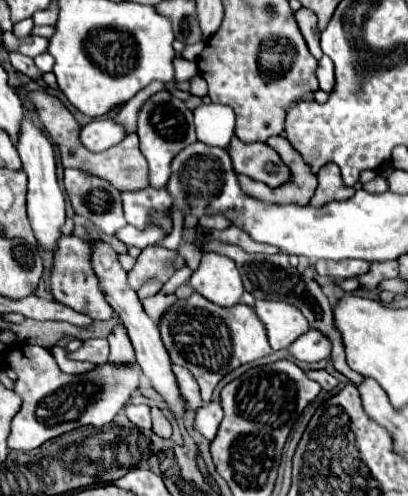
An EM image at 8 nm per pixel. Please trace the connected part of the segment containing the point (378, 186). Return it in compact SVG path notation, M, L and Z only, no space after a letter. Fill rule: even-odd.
M376 175L370 183L364 185L364 191L368 191L368 193L384 193L386 189L388 189L388 183L382 175Z

